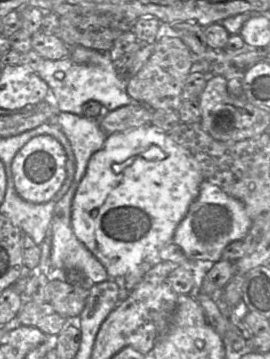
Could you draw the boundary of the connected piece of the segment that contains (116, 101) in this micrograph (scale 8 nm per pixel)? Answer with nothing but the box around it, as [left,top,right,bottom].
[16,56,134,115]

